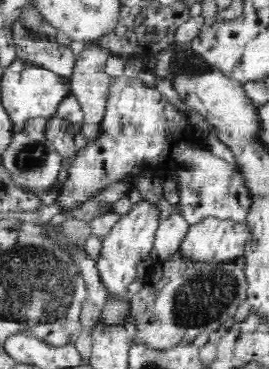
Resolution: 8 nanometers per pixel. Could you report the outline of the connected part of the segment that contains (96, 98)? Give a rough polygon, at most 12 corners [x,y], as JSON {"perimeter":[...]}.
{"perimeter":[[95,43],[76,57],[71,95],[83,111],[81,134],[102,133],[111,53]]}

